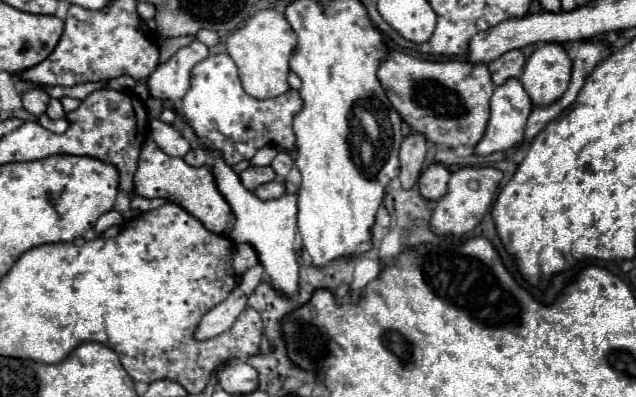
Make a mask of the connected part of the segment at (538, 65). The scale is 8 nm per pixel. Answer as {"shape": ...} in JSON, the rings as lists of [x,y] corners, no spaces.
{"shape":[[[547,42],[531,54],[519,80],[535,104],[547,106],[567,90],[571,68],[573,62],[567,50],[561,44]]]}

